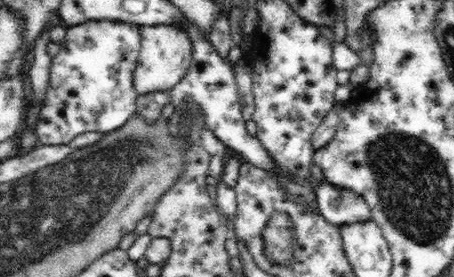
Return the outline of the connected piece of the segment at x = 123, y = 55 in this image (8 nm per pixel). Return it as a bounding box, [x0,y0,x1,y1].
[37,19,141,145]

